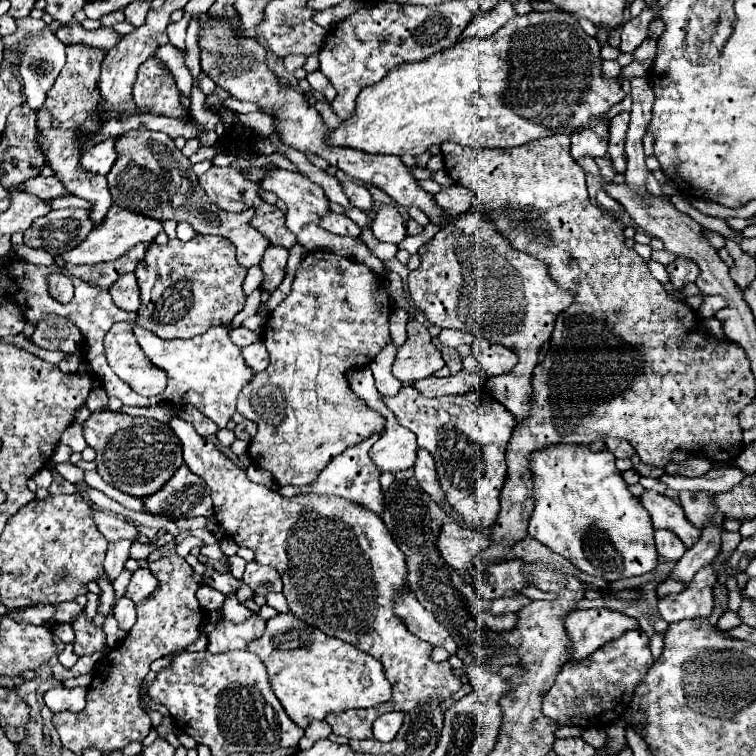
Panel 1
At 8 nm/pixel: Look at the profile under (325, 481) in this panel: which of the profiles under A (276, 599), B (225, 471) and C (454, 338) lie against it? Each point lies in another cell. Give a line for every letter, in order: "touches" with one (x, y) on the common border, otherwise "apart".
A: apart
B: touches (347, 500)
C: apart

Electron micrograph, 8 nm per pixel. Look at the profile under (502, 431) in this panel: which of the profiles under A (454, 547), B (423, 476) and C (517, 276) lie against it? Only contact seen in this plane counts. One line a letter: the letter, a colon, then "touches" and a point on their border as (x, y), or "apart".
A: touches (465, 528)
B: touches (436, 473)
C: touches (501, 403)

